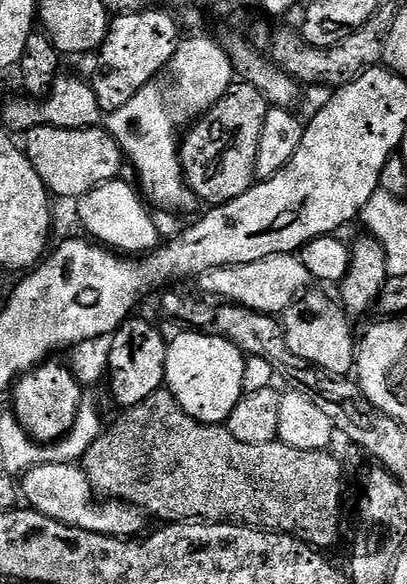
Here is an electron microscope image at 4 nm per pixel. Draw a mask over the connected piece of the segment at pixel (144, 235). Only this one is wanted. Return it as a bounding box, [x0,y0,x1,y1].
[77,178,161,254]

